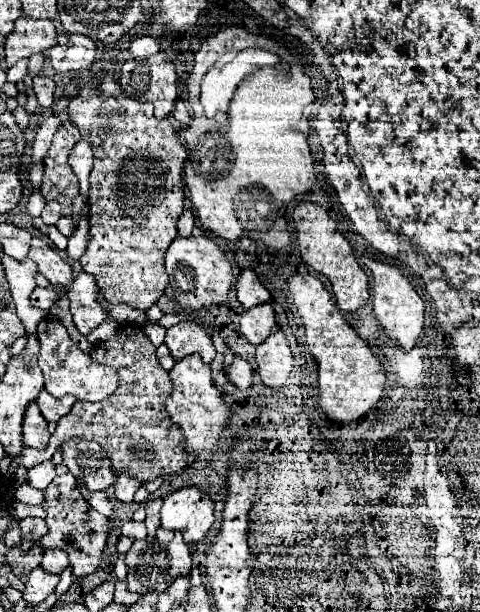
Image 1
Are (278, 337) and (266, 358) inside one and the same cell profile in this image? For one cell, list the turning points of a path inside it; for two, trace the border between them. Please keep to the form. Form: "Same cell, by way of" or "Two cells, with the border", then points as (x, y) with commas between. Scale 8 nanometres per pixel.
Same cell, by way of (272, 346), (267, 358)

